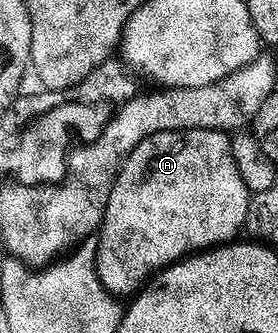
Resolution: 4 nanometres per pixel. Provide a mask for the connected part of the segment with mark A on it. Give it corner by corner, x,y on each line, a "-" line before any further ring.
190,127
184,131
159,131
145,137
123,160
109,193
96,248
100,279
112,295
134,296
170,263
208,247
232,242
238,236
235,234
244,230
250,204
251,195
245,181
241,181
241,173
237,173
237,161
233,161
228,132

